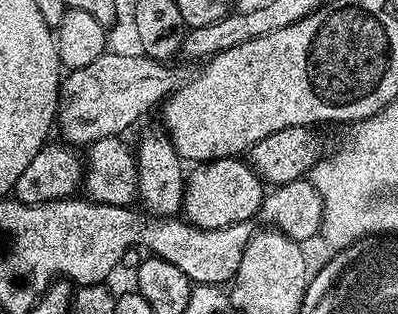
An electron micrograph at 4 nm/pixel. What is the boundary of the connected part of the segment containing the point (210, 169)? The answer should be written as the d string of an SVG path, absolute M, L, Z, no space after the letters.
M238 157L212 159L209 163L197 164L193 170L186 176L186 192L182 197L181 209L186 222L193 227L205 231L224 229L228 225L249 223L261 212L264 183L249 162Z

